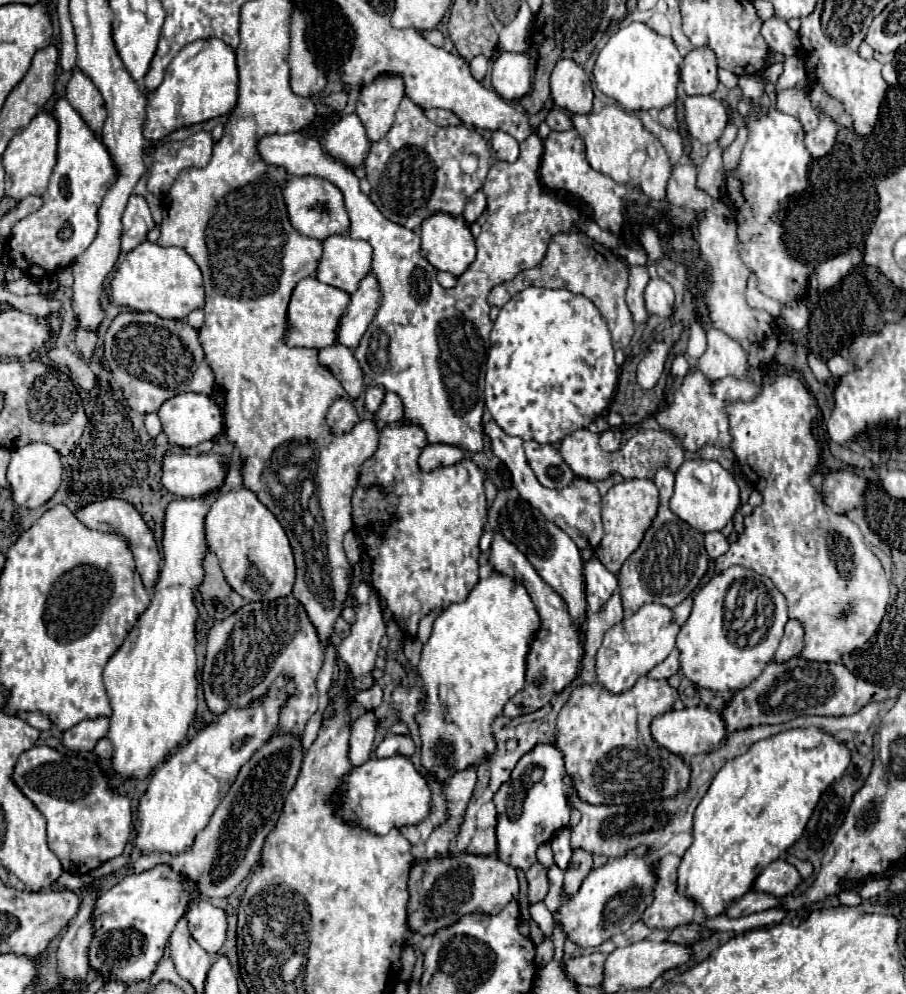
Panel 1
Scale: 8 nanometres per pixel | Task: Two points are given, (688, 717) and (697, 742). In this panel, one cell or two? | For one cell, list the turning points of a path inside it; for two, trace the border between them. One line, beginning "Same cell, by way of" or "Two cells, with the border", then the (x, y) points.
Same cell, by way of (696, 729)

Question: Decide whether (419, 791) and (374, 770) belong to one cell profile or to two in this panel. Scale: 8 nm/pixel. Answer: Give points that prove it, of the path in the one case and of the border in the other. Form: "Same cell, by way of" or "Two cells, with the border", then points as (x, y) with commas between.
Same cell, by way of (389, 774)

